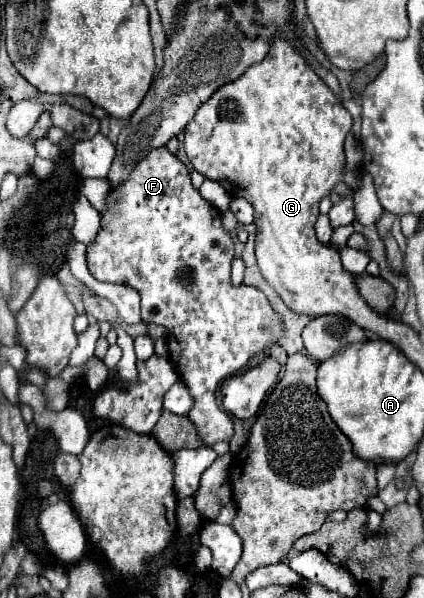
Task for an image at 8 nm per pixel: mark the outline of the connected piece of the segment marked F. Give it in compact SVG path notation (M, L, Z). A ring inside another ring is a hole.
M167 148L151 150L135 166L127 182L119 190L109 192L107 212L101 218L101 232L97 242L87 248L89 272L101 282L129 284L135 288L141 294L141 318L147 324L167 328L169 360L195 398L189 418L197 426L205 446L213 446L219 440L231 440L233 436L233 418L213 402L213 394L223 378L241 372L257 352L269 352L269 346L277 344L283 334L281 320L263 292L245 284L231 286L231 262L233 240L221 224L221 212L191 186L187 166Z

